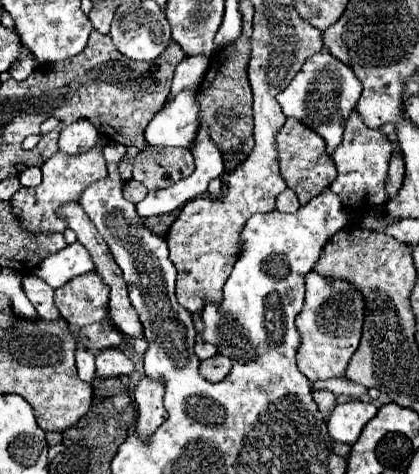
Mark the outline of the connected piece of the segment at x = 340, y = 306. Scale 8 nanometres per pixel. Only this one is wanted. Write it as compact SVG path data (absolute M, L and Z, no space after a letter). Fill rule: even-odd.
M310 271L304 281L306 303L296 319L296 327L302 335L302 347L298 349L298 369L312 383L342 377L362 337L364 297L352 283L342 279L328 279L316 271Z

